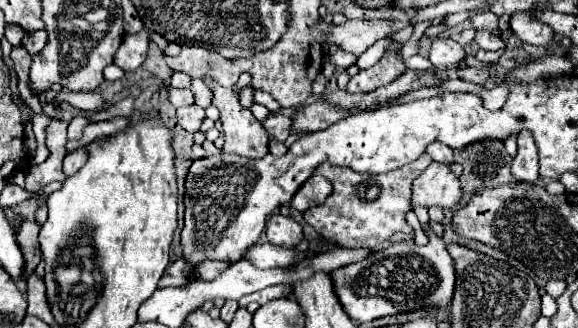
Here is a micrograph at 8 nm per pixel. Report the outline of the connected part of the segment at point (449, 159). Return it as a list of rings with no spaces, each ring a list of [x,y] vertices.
[[[434,141],[426,147],[426,153],[434,159],[434,161],[440,161],[440,163],[454,163],[454,157],[452,157],[452,149],[440,141]]]

